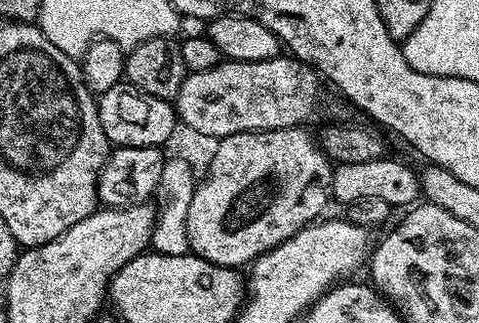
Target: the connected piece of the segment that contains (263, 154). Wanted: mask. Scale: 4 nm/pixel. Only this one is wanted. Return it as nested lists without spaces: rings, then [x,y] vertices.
[[[301,126],[269,132],[239,132],[221,139],[208,175],[197,183],[186,218],[188,246],[195,255],[211,264],[248,266],[325,215],[324,207],[330,204],[334,164],[317,137],[313,133],[311,136],[308,130]]]

